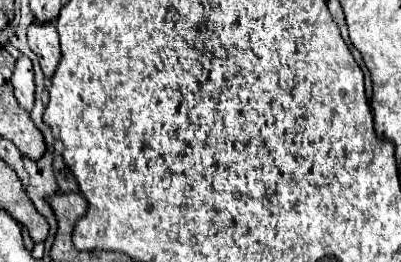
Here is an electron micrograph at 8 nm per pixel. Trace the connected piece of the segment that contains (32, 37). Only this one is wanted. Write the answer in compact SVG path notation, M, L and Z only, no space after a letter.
M33 21L27 31L29 47L37 55L41 69L45 77L53 77L59 61L61 61L61 49L59 49L59 33L55 29L55 23L39 23Z

